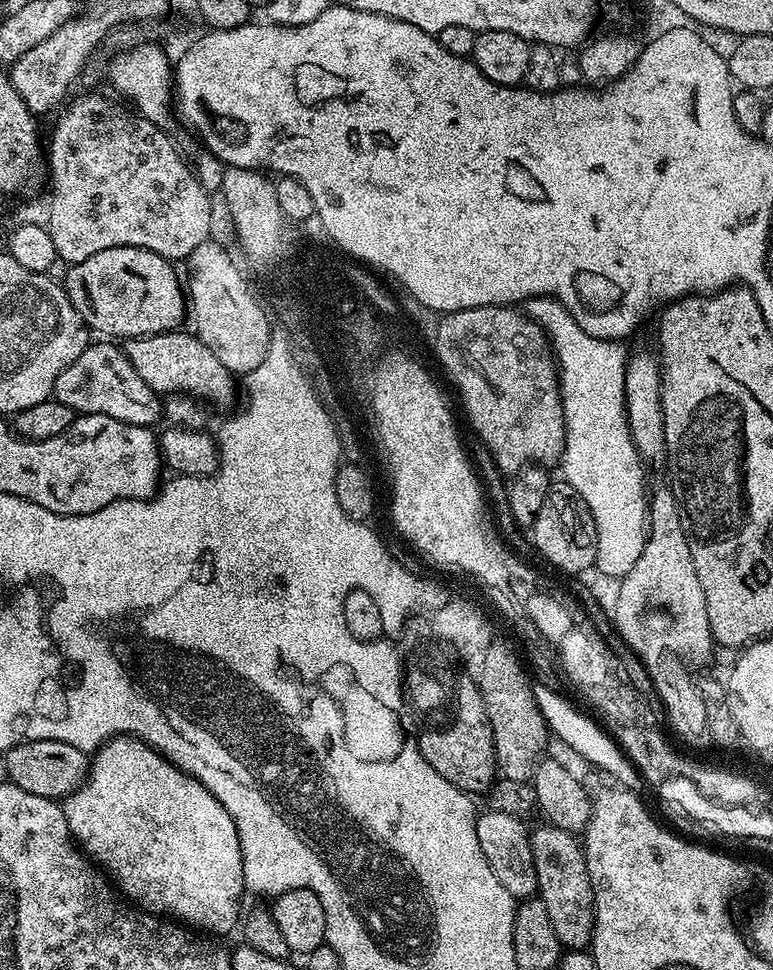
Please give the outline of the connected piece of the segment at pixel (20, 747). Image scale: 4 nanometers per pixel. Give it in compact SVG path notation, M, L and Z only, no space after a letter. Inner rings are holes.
M24 740L9 748L2 758L11 784L57 802L71 796L87 780L90 767L89 753L78 750L78 746L70 746L70 742L53 740Z

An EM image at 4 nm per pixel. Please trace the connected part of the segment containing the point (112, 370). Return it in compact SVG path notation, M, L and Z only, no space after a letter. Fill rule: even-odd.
M112 342L100 343L104 344L89 343L88 348L82 350L82 354L78 354L78 358L74 358L74 362L70 362L62 374L58 374L54 399L70 406L77 414L106 414L110 420L121 420L127 424L155 425L155 420L160 420L162 416L161 397L150 386L146 386L146 382L142 382L123 347L116 345L115 348Z

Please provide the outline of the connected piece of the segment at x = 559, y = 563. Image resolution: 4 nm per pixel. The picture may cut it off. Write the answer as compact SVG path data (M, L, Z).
M563 482L553 483L546 494L546 502L542 502L542 510L538 510L538 518L534 518L530 529L536 548L560 572L579 574L596 562L596 527L590 514L590 506L582 502L582 494L574 490L574 486Z

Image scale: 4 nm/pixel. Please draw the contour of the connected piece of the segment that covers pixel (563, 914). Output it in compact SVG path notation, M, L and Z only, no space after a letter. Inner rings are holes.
M547 822L531 833L534 866L538 874L538 899L546 902L550 926L558 934L558 942L568 950L584 950L592 943L596 925L596 899L588 877L584 845L573 833Z

